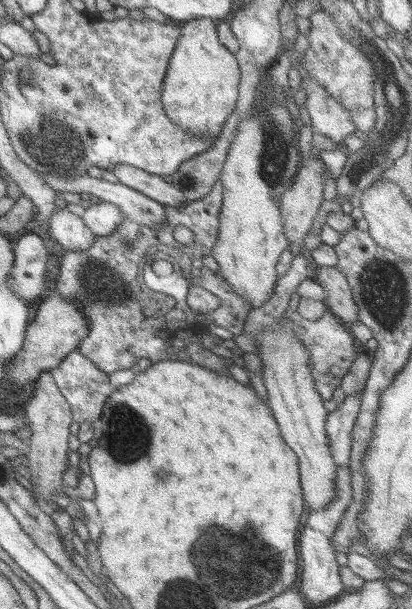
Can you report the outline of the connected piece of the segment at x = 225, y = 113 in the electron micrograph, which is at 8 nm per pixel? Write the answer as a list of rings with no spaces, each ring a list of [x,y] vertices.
[[[194,19],[181,23],[180,37],[168,62],[160,101],[170,121],[186,133],[202,139],[217,139],[222,125],[236,107],[240,78],[235,54],[218,39],[216,21]]]

